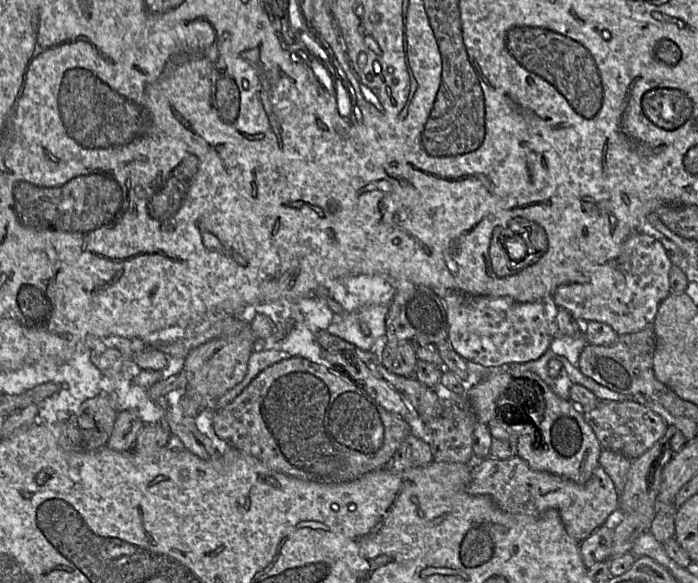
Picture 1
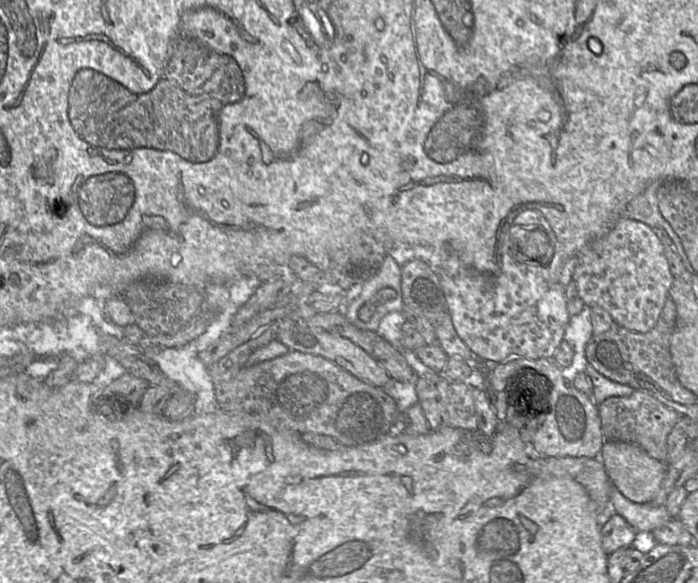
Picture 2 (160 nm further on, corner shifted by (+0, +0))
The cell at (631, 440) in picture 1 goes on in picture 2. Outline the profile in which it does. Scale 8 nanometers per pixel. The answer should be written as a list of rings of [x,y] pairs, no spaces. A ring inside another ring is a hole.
[[[638,390],[626,397],[609,397],[597,405],[601,423],[601,432],[605,441],[623,441],[641,447],[646,453],[662,462],[667,462],[666,439],[674,425],[679,421],[679,414],[666,407],[650,395]]]

